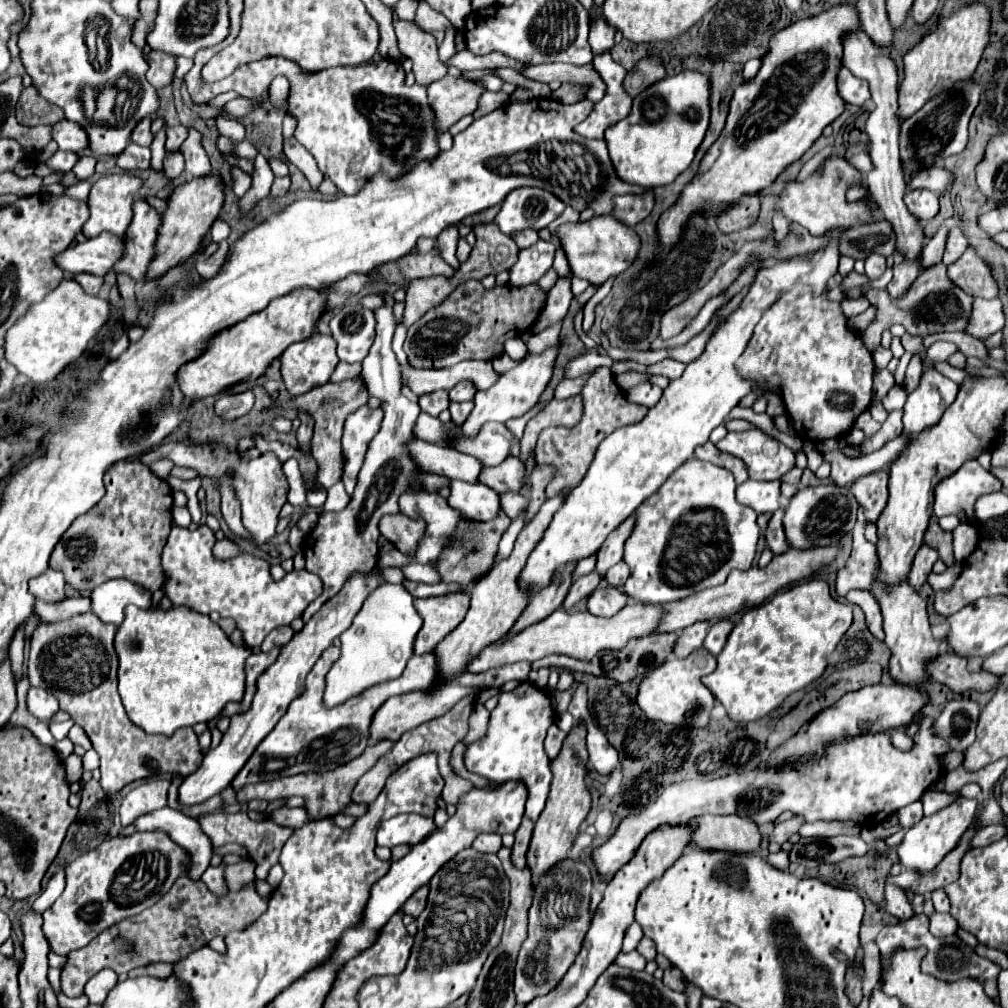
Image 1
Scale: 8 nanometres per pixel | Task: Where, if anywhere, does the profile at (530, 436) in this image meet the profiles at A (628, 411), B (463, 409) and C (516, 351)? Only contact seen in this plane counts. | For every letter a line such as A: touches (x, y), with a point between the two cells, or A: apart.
A: touches (561, 425)
B: apart
C: apart

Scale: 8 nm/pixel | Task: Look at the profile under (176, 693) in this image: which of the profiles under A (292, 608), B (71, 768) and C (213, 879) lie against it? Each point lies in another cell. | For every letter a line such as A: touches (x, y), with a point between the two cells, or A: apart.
A: touches (194, 610)
B: apart
C: apart

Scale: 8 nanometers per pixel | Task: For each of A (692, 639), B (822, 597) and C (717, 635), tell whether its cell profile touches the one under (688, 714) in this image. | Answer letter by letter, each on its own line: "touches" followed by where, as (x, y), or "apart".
A: touches (689, 654)
B: touches (705, 675)
C: touches (709, 651)

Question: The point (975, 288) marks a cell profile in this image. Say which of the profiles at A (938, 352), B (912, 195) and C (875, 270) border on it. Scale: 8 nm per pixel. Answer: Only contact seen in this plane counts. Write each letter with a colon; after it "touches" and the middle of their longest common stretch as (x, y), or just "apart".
A: apart
B: apart
C: apart

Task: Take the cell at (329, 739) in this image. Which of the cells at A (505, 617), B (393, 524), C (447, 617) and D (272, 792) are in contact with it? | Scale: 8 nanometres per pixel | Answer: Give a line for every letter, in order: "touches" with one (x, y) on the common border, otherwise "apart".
A: touches (438, 666)
B: apart
C: touches (423, 653)
D: touches (304, 772)

